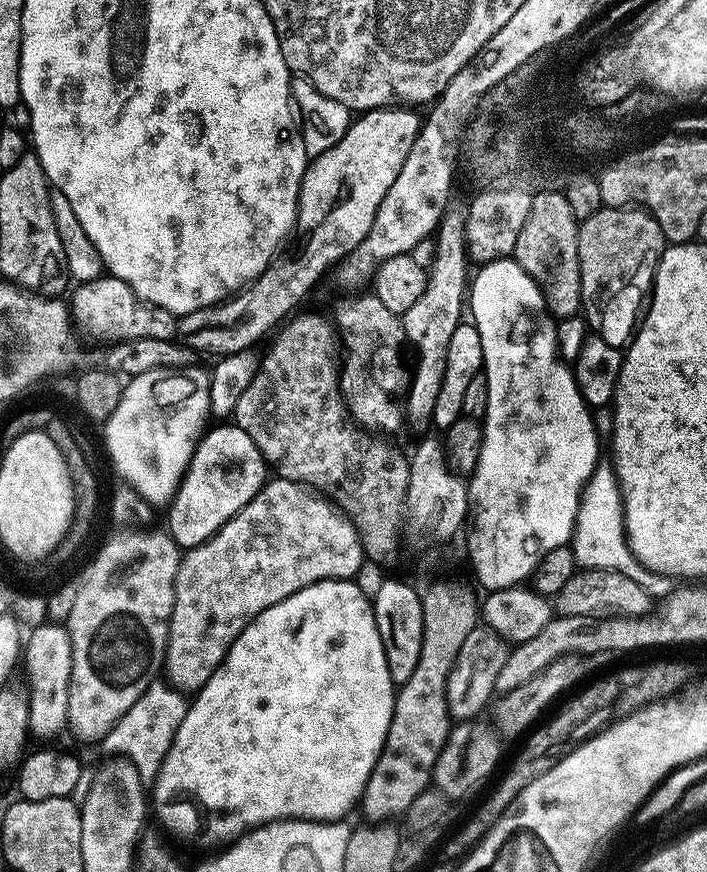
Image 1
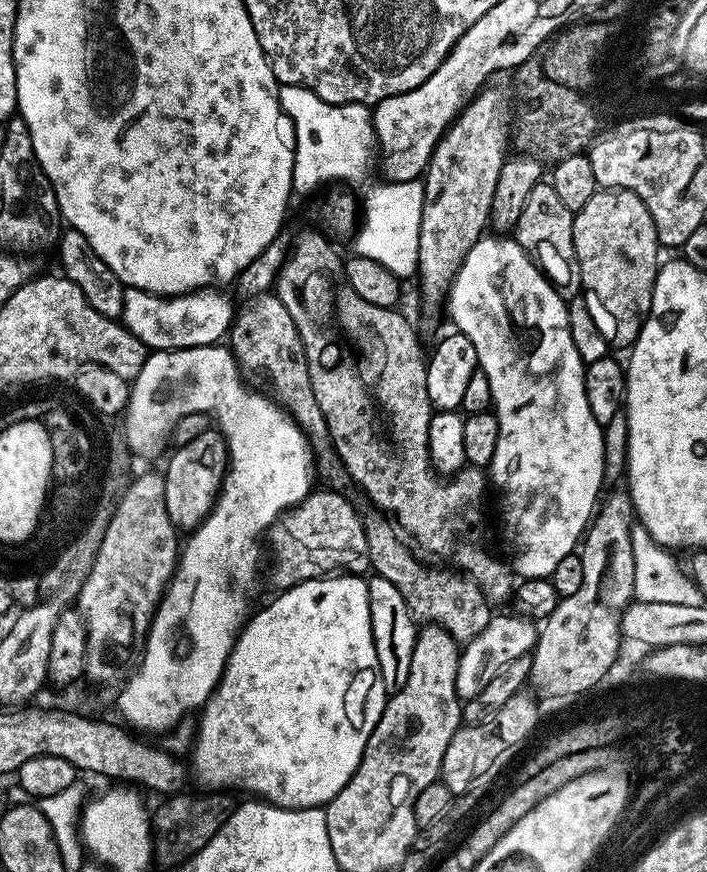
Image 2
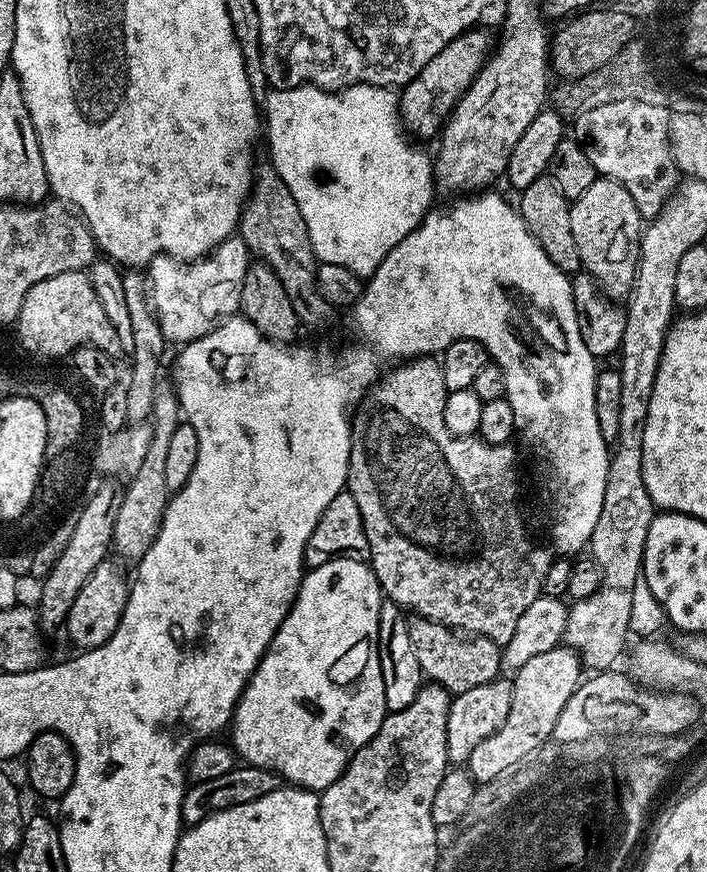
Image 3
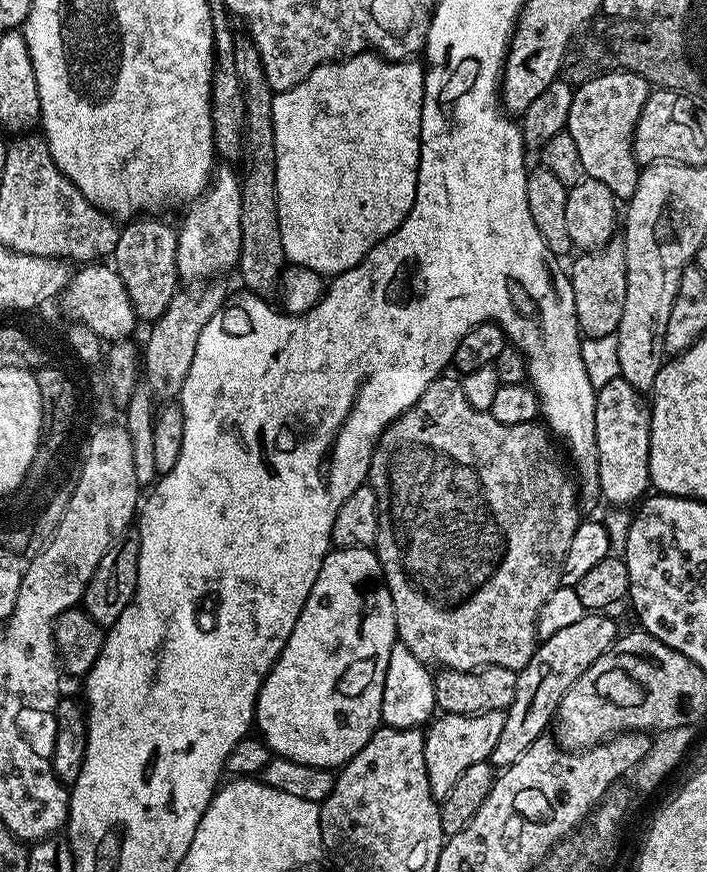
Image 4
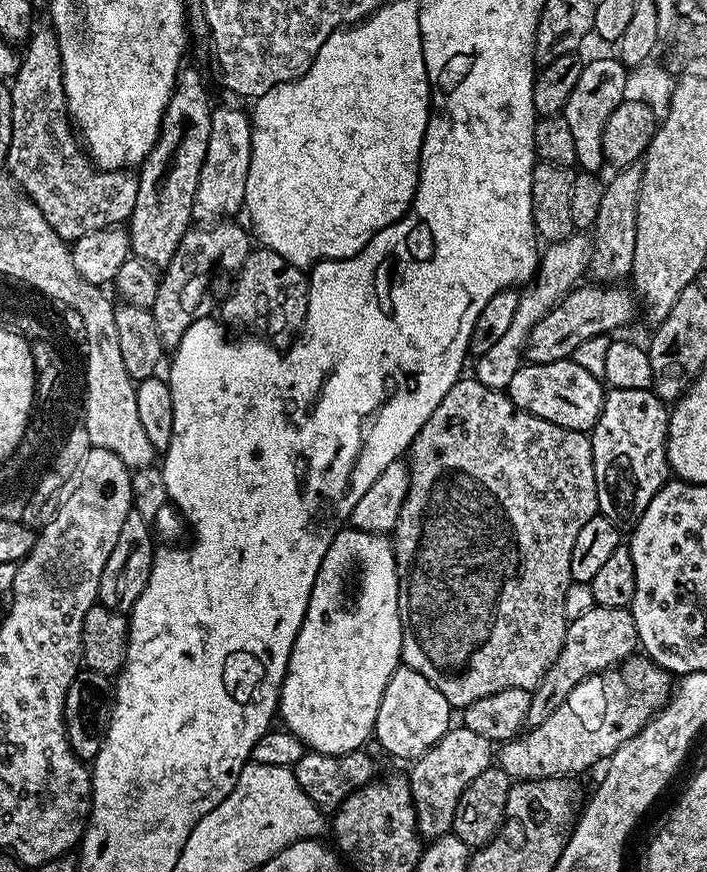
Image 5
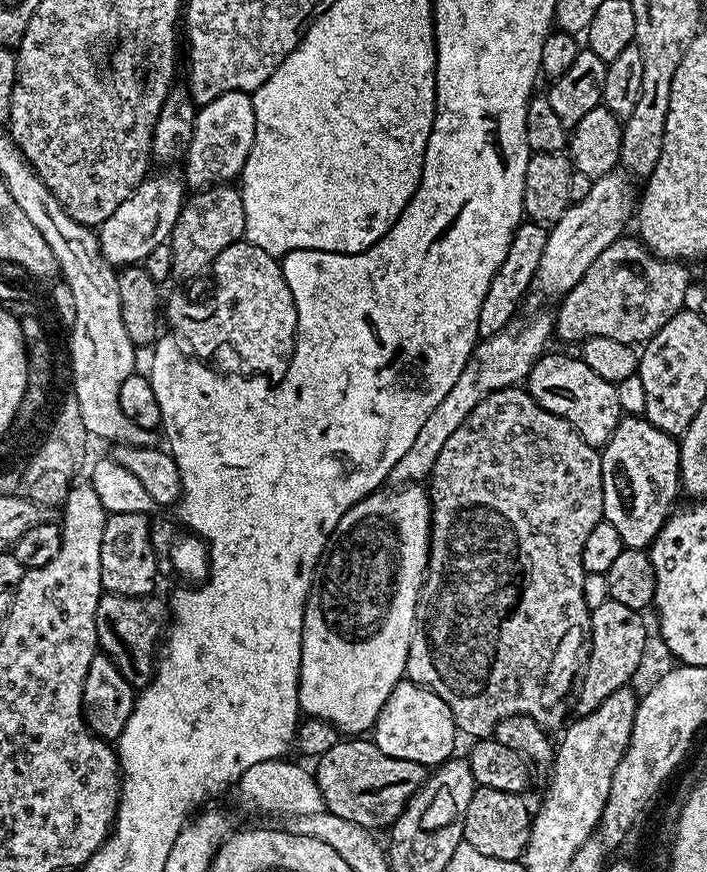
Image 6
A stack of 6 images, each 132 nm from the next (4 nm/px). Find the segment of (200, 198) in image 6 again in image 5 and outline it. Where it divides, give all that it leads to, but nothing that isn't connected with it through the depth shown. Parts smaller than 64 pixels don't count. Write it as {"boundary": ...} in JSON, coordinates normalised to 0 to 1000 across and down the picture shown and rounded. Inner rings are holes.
{"boundary":[[[311,250],[296,256],[300,257],[296,261],[267,261],[257,278],[252,278],[246,296],[240,296],[240,300],[229,308],[223,337],[214,354],[218,374],[223,374],[223,388],[233,401],[248,401],[252,392],[257,392],[257,383],[269,378],[273,369],[284,366],[287,358],[283,357],[289,353],[289,343],[294,339],[300,315],[310,307],[318,307],[324,314],[332,314],[348,300],[359,283],[359,275],[352,263],[344,256],[339,258],[332,257],[334,255],[328,250]]]}

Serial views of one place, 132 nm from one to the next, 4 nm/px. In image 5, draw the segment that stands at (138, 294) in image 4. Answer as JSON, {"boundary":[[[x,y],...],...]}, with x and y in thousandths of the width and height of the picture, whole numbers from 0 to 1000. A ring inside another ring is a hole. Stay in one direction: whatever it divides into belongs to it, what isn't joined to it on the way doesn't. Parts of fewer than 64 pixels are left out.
{"boundary":[[[256,77],[249,101],[243,104],[240,117],[226,141],[226,153],[209,179],[195,193],[195,227],[190,227],[187,249],[178,255],[181,283],[191,297],[202,298],[216,308],[229,310],[246,296],[252,278],[266,263],[273,260],[274,222],[280,218],[280,200],[286,200],[286,186],[291,186],[291,167],[297,167],[297,140],[303,119],[294,116],[294,101],[277,78]]]}

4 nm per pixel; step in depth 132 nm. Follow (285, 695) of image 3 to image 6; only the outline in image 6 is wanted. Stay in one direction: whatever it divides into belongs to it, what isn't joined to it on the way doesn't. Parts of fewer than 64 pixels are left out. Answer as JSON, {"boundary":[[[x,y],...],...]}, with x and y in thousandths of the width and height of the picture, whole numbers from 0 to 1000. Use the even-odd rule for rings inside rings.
{"boundary":[[[598,554],[573,555],[562,558],[560,564],[543,564],[533,562],[512,571],[478,599],[470,615],[464,618],[464,625],[458,627],[458,634],[447,646],[447,653],[441,659],[441,671],[434,690],[430,692],[430,721],[427,722],[427,745],[424,747],[424,815],[431,822],[444,826],[458,826],[463,830],[471,830],[477,839],[482,842],[515,842],[528,834],[557,787],[573,779],[574,755],[580,745],[580,732],[588,712],[588,692],[594,685],[594,678],[600,671],[600,661],[605,657],[605,616],[611,600],[611,579],[607,565]]]}

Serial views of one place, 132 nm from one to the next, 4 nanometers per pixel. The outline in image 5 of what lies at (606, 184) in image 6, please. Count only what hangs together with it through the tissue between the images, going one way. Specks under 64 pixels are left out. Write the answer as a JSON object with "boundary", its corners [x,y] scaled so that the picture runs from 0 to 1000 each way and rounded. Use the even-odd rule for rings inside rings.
{"boundary":[[[810,268],[802,275],[788,275],[771,283],[761,298],[755,320],[736,335],[733,356],[727,356],[727,365],[716,377],[716,384],[687,406],[672,409],[673,427],[670,435],[682,438],[682,443],[693,443],[693,447],[716,447],[721,443],[721,433],[736,423],[744,388],[750,388],[750,378],[769,367],[769,361],[785,353],[810,330],[816,329],[820,315],[827,315],[832,305],[835,275],[830,269]]]}

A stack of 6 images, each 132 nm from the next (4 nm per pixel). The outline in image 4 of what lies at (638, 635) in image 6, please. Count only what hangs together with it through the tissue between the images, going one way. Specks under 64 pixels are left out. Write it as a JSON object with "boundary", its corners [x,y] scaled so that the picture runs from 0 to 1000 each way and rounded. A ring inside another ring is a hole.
{"boundary":[[[827,704],[823,709],[818,709],[818,713],[810,713],[808,718],[801,718],[796,722],[789,722],[789,727],[784,727],[775,734],[762,735],[758,749],[750,755],[750,759],[743,766],[734,767],[730,778],[730,799],[723,810],[713,817],[710,843],[704,845],[704,851],[700,853],[693,868],[693,875],[697,882],[711,883],[720,881],[727,874],[733,874],[733,869],[738,869],[738,865],[744,865],[744,860],[750,860],[750,856],[758,847],[777,838],[786,814],[792,811],[801,791],[806,791],[806,787],[812,787],[812,782],[818,776],[823,774],[857,744],[864,743],[866,740],[871,737],[874,733],[871,716],[860,706],[864,705]]]}

